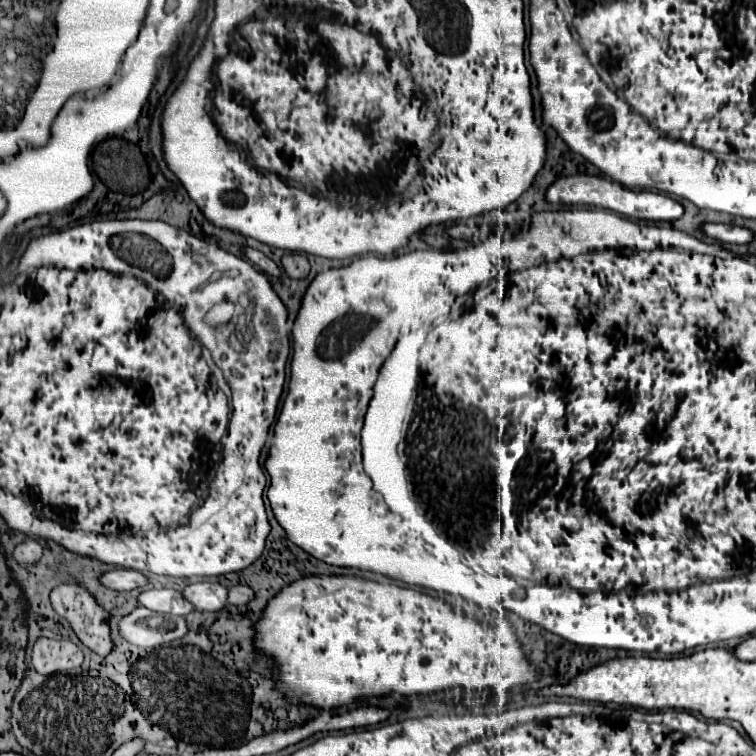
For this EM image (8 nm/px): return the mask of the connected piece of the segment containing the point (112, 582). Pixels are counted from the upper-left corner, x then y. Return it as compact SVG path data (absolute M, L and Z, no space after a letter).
M112 569L102 573L98 579L108 589L116 589L116 591L132 591L146 585L146 577L132 569Z

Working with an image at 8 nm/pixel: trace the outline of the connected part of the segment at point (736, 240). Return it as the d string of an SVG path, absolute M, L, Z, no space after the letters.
M704 223L702 233L706 237L712 237L720 243L734 243L734 245L742 245L742 243L750 243L754 239L752 231L746 227L736 227L736 225L722 225L722 223Z

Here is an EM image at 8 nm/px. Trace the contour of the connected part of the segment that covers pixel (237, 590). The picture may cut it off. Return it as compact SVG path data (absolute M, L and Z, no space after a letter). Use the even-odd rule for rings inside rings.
M234 585L228 589L228 603L230 605L246 605L254 597L254 591L246 585Z

